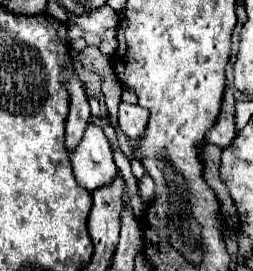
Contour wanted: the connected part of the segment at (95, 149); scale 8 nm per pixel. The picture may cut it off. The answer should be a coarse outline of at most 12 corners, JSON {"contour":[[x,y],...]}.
{"contour":[[87,124],[69,152],[75,180],[89,192],[117,174],[103,130]]}

